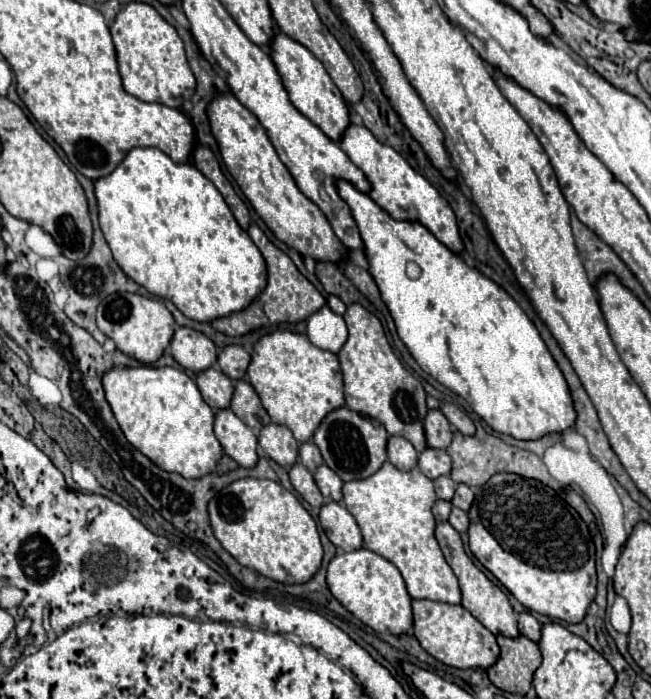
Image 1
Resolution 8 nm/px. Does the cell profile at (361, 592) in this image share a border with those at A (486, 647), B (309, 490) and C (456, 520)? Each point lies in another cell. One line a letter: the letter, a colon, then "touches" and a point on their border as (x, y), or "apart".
A: touches (411, 612)
B: apart
C: apart

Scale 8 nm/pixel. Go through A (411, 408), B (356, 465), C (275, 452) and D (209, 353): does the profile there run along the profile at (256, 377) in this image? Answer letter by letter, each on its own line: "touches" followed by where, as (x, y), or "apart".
A: touches (342, 378)
B: touches (323, 418)
C: touches (288, 428)
D: apart

